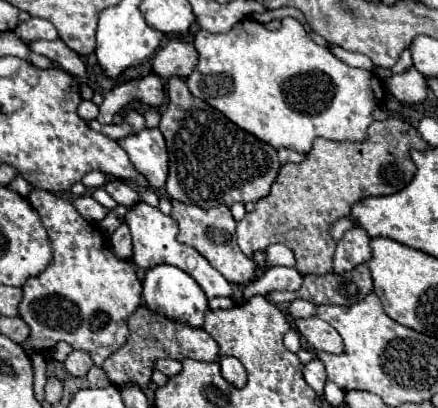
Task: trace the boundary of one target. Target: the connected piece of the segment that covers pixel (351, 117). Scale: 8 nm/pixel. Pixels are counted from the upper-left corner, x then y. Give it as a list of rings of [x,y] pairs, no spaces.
[[[244,17],[222,35],[198,31],[194,43],[200,61],[186,79],[192,95],[204,99],[240,129],[276,149],[286,147],[306,155],[316,137],[332,141],[364,141],[366,129],[372,123],[372,111],[384,99],[382,81],[374,73],[350,67],[332,55],[330,49],[316,45],[294,17],[284,17],[278,31],[268,31],[262,23]]]

